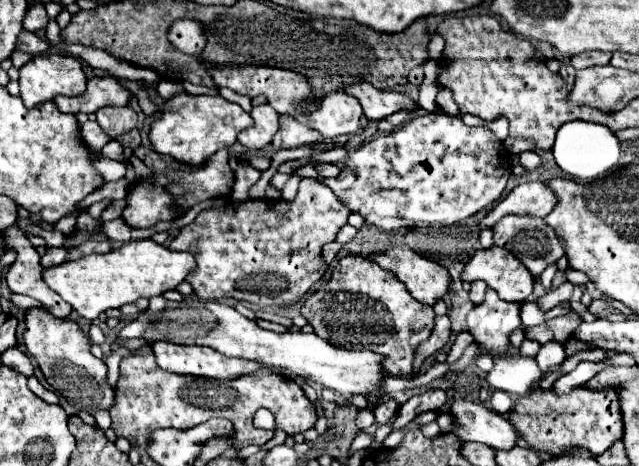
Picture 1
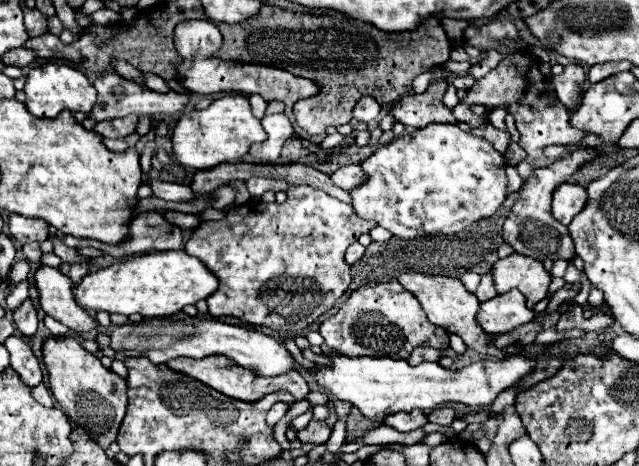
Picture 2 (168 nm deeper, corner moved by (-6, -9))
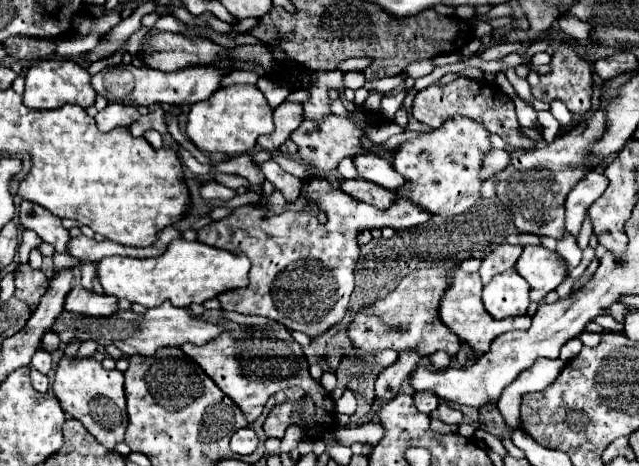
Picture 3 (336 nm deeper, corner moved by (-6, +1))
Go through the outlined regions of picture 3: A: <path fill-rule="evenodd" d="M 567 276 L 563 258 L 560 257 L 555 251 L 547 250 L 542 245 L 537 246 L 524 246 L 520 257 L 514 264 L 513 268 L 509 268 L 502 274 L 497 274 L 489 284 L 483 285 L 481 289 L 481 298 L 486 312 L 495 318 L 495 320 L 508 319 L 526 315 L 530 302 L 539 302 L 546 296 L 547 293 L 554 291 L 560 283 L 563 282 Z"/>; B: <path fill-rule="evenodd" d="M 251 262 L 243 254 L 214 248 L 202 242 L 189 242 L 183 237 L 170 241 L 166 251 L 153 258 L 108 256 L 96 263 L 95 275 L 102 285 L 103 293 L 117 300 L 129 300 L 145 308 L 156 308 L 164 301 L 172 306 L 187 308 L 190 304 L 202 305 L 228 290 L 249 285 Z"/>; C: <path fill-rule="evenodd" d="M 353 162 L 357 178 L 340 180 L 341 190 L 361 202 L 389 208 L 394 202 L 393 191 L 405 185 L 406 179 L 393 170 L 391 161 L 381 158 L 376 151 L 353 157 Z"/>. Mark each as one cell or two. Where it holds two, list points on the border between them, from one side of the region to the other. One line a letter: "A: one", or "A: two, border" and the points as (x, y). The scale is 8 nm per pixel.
A: two, border (513, 268), (528, 286), (528, 297), (531, 300)
B: one
C: two, border (357, 177), (360, 176), (392, 191)

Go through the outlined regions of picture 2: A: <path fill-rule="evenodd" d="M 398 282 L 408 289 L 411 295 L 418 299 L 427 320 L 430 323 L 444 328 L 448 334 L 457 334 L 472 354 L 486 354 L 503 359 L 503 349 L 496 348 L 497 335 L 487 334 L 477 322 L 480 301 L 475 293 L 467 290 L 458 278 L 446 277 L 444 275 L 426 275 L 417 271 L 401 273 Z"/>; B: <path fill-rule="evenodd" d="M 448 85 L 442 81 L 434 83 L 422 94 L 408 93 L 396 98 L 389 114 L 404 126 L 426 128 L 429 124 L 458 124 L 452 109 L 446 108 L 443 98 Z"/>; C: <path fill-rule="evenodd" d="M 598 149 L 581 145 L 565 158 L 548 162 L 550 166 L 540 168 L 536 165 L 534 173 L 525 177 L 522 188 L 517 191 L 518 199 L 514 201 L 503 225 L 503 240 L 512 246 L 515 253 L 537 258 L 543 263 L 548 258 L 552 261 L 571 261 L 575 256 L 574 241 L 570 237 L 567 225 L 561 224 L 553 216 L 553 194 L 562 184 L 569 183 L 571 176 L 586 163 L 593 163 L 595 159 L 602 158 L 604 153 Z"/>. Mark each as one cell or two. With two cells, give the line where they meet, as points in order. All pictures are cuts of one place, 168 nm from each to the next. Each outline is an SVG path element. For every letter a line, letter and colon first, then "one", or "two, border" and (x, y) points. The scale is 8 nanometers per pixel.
A: one
B: one
C: one

